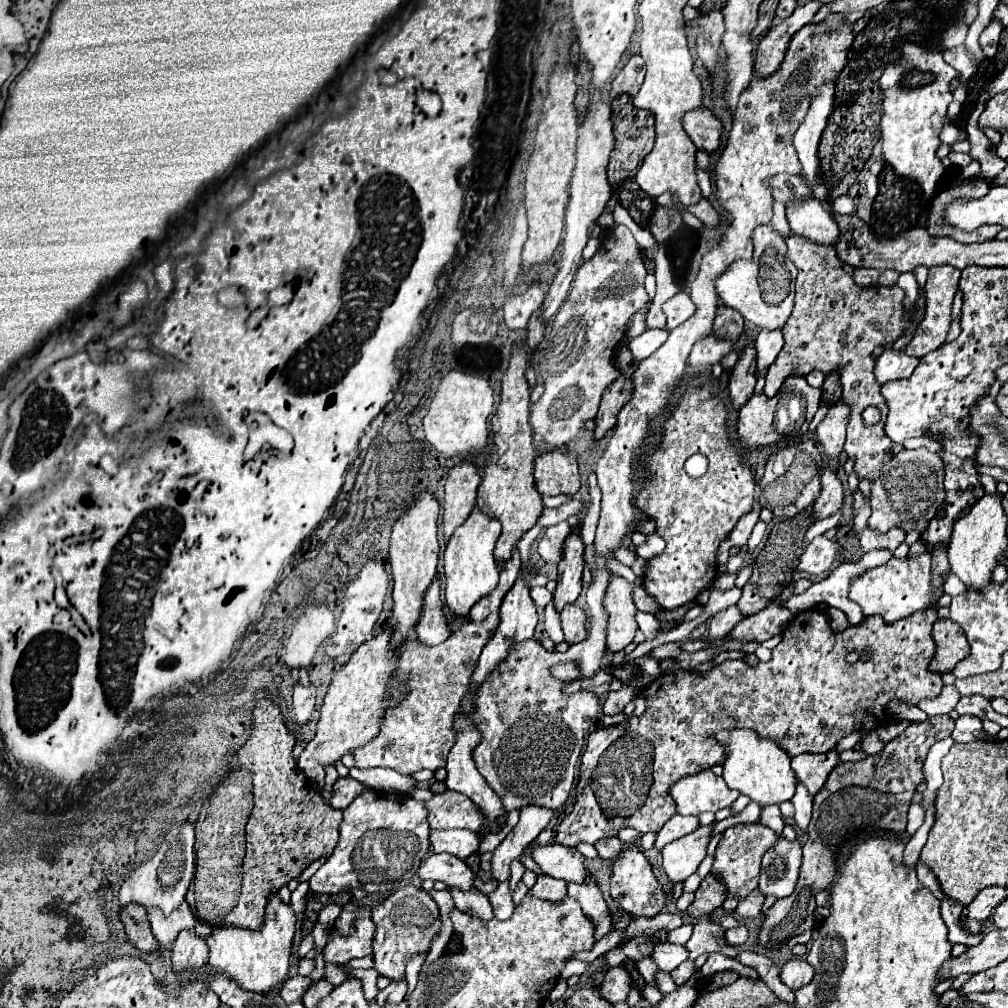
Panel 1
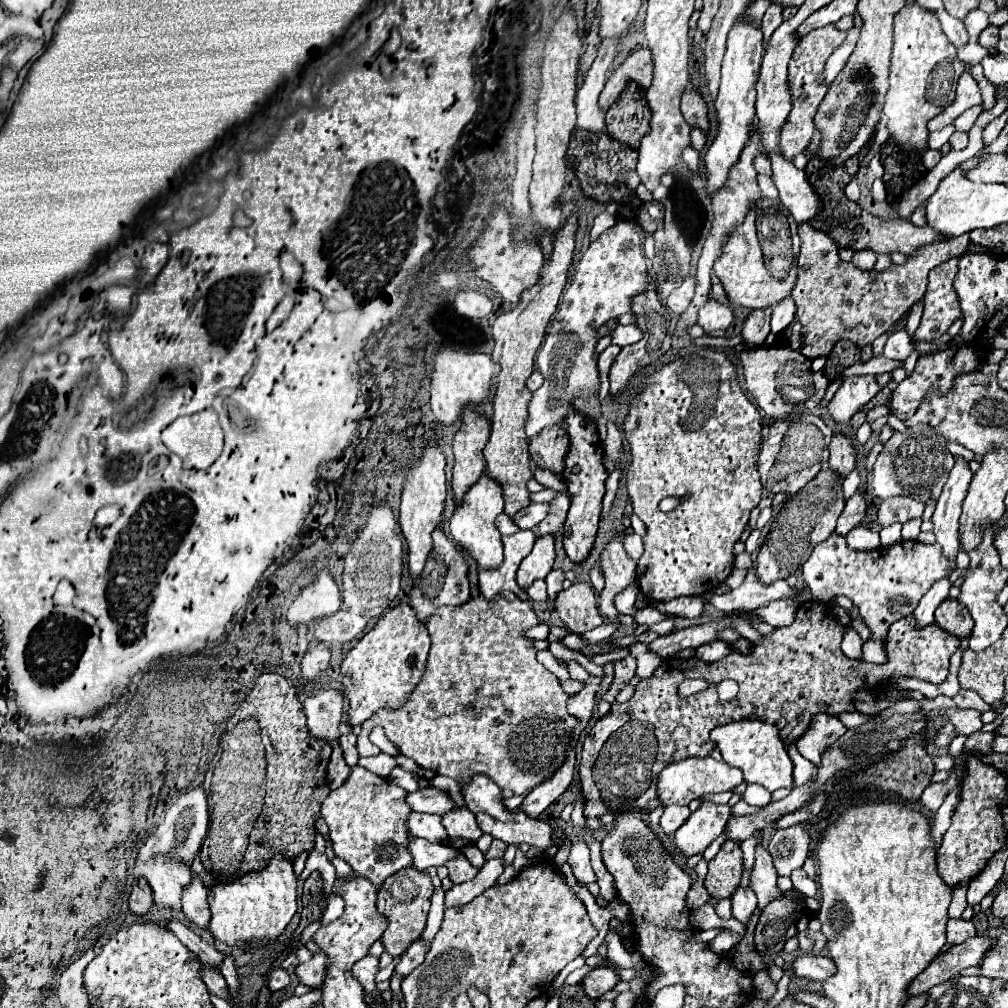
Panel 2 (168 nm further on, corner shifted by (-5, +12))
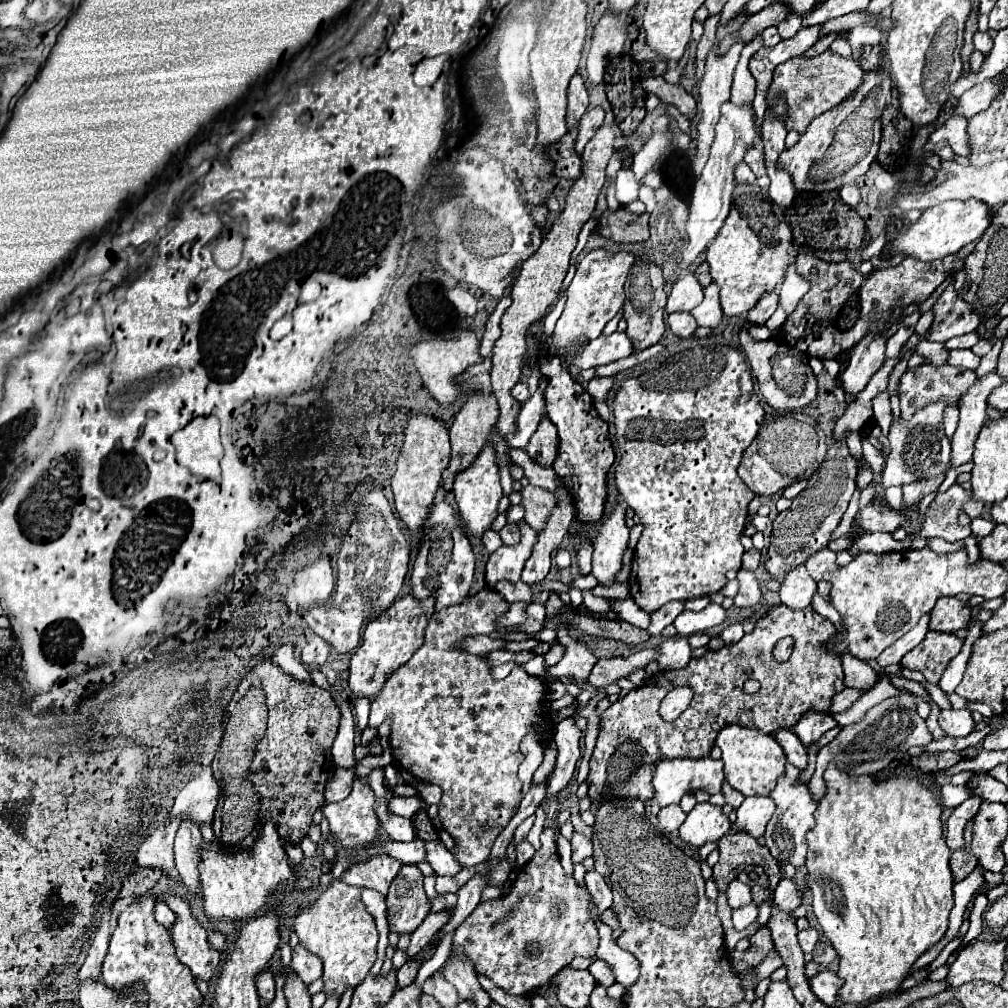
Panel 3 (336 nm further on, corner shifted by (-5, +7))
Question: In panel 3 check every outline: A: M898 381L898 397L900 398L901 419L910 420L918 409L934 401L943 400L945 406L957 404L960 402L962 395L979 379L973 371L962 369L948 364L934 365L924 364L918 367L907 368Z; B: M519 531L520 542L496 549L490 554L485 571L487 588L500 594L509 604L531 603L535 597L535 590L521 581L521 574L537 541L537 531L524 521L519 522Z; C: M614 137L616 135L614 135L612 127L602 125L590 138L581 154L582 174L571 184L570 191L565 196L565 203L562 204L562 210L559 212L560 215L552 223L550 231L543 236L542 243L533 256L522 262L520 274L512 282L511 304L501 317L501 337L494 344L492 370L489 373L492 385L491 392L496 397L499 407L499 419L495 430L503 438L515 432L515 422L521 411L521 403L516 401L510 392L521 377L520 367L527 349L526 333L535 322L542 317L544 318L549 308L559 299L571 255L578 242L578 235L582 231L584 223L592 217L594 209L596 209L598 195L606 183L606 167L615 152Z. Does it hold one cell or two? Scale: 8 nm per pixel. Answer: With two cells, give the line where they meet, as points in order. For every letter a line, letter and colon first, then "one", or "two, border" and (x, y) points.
A: one
B: two, border (520, 580), (518, 579), (514, 582), (500, 579), (492, 589)
C: one

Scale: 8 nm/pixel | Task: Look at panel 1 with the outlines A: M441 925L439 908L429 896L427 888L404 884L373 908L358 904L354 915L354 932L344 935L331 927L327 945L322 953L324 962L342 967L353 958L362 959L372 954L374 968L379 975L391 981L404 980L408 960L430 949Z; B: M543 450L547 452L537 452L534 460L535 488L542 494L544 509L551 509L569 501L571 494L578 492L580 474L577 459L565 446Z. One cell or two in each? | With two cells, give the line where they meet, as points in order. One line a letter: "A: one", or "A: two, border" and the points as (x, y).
A: two, border (372, 908), (370, 910), (371, 919), (375, 926), (371, 943), (372, 953)
B: two, border (570, 494), (556, 495), (542, 495)

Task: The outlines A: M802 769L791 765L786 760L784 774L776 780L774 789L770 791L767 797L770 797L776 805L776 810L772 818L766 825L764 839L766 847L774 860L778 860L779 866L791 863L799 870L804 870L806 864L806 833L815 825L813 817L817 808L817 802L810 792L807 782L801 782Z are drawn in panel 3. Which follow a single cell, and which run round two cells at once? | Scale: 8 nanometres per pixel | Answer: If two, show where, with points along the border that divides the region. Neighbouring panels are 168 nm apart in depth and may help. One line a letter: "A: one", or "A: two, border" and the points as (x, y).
A: one

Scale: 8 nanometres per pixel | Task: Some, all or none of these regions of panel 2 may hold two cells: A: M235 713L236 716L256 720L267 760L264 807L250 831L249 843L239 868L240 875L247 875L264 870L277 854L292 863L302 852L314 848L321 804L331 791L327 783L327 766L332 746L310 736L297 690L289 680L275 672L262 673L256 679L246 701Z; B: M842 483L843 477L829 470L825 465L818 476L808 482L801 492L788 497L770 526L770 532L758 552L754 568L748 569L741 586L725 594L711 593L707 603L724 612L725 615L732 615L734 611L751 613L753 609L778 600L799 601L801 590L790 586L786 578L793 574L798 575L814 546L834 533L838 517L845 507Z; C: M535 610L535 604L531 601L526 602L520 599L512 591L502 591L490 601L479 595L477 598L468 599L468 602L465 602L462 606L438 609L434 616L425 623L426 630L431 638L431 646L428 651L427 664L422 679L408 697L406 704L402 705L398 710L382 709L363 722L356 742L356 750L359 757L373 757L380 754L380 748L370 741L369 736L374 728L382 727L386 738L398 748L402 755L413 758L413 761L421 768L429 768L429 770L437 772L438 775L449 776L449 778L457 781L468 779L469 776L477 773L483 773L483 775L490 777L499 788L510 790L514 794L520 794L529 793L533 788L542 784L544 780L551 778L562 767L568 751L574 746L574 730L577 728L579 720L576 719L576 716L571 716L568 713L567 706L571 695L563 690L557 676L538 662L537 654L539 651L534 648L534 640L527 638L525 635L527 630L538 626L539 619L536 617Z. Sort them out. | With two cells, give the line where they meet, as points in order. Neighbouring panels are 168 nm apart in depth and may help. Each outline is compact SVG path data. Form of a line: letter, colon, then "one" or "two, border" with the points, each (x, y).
A: one
B: two, border (754, 568), (756, 578), (764, 584), (776, 579), (785, 580)
C: one

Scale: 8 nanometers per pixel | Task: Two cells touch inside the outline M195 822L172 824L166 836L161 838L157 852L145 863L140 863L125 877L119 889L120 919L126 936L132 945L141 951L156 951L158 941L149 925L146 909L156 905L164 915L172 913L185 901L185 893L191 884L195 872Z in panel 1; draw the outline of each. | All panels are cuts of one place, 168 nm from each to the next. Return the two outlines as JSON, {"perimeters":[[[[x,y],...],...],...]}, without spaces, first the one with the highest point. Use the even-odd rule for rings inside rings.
{"perimeters":[[[[183,822],[172,824],[166,836],[161,838],[157,846],[157,852],[150,856],[145,863],[140,863],[125,877],[119,889],[120,907],[136,901],[144,908],[149,909],[156,905],[164,915],[172,913],[185,901],[185,893],[191,884],[195,872],[195,822]]],[[[130,901],[130,904],[120,909],[120,919],[132,945],[145,952],[157,950],[158,941],[149,925],[144,906],[136,901]]]]}

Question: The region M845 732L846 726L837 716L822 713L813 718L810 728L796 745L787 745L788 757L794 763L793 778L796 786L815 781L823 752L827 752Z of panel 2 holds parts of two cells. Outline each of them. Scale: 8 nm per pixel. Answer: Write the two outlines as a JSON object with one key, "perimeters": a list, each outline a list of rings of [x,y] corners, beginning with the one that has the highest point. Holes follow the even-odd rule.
{"perimeters":[[[[819,714],[813,718],[813,723],[806,734],[796,742],[796,749],[803,758],[818,767],[823,752],[827,752],[827,749],[830,749],[845,732],[847,732],[846,726],[837,716]]],[[[795,744],[787,745],[788,757],[794,763],[793,778],[796,786],[802,786],[804,784],[810,784],[815,781],[817,767],[810,761],[803,758]]]]}

